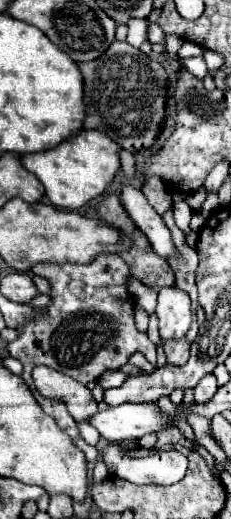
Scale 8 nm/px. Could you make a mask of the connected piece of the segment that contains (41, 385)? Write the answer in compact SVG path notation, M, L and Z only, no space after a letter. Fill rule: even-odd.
M37 366L33 372L34 387L46 399L62 401L74 421L90 421L90 415L98 411L96 401L88 387L50 367Z

